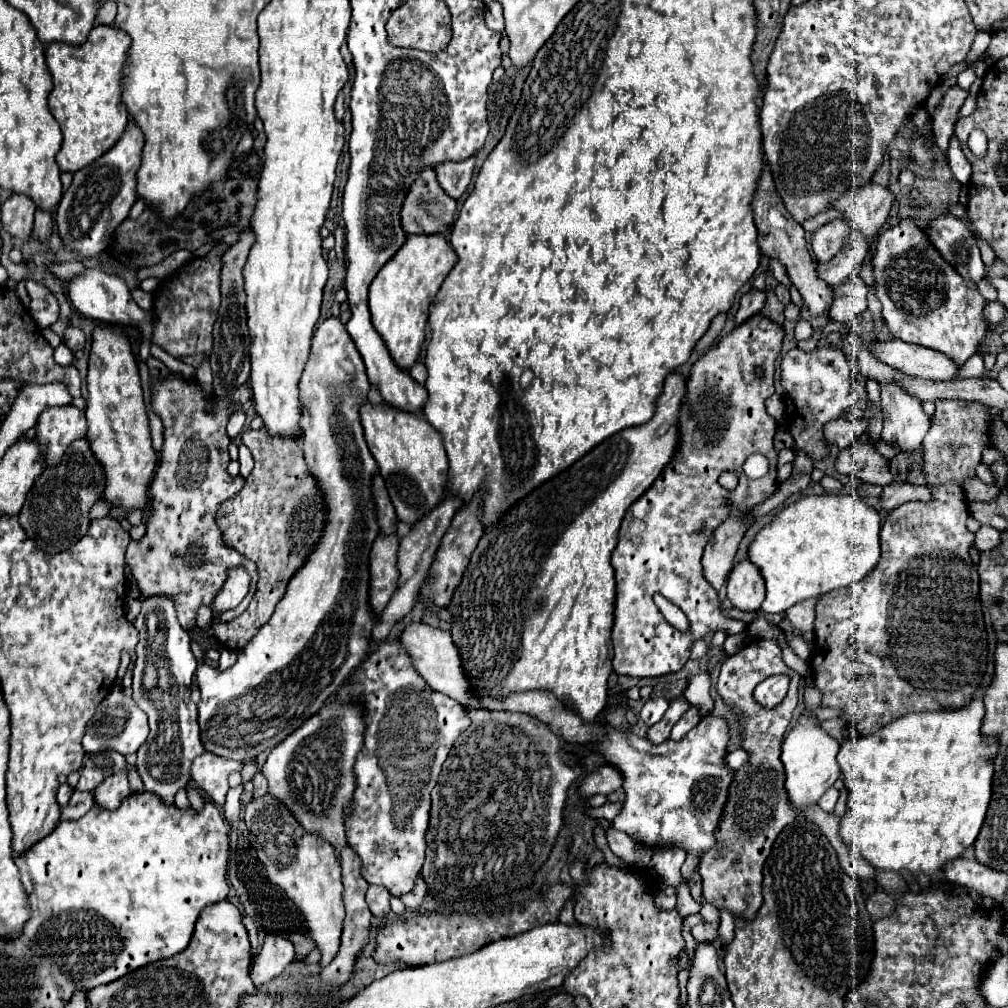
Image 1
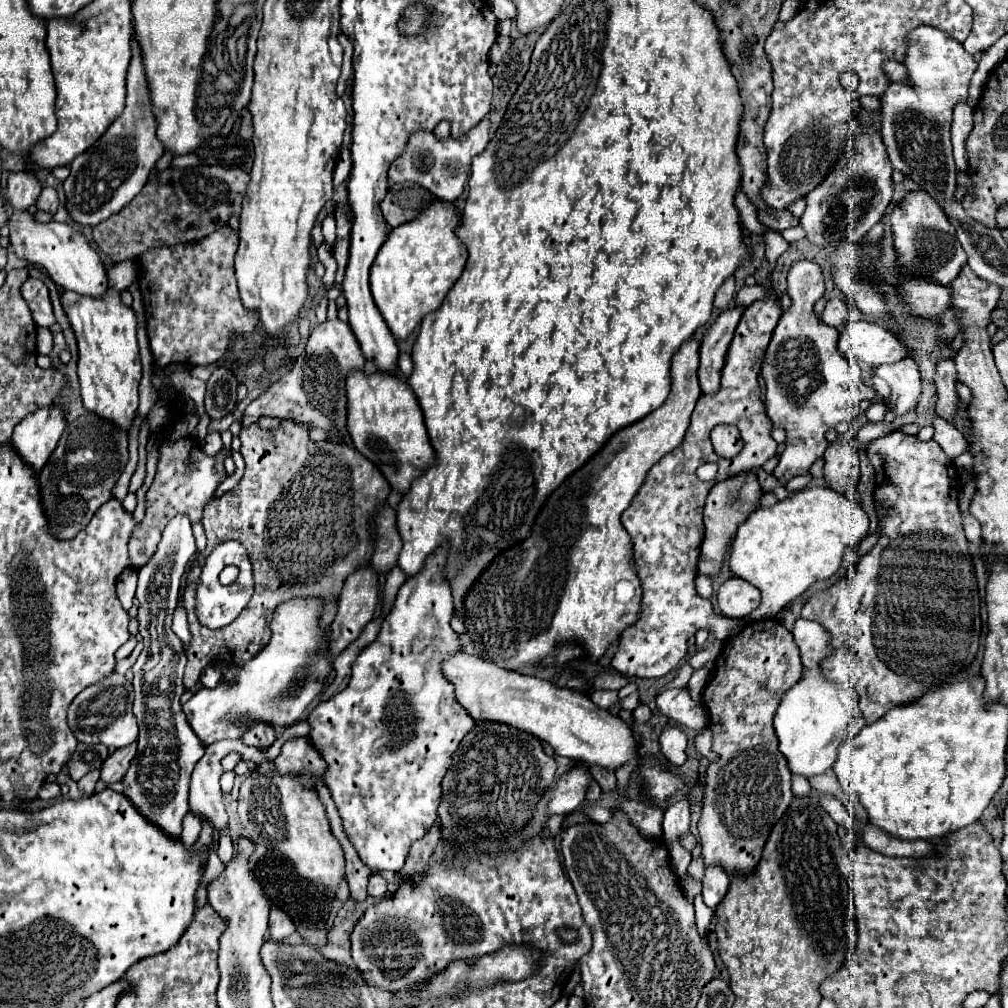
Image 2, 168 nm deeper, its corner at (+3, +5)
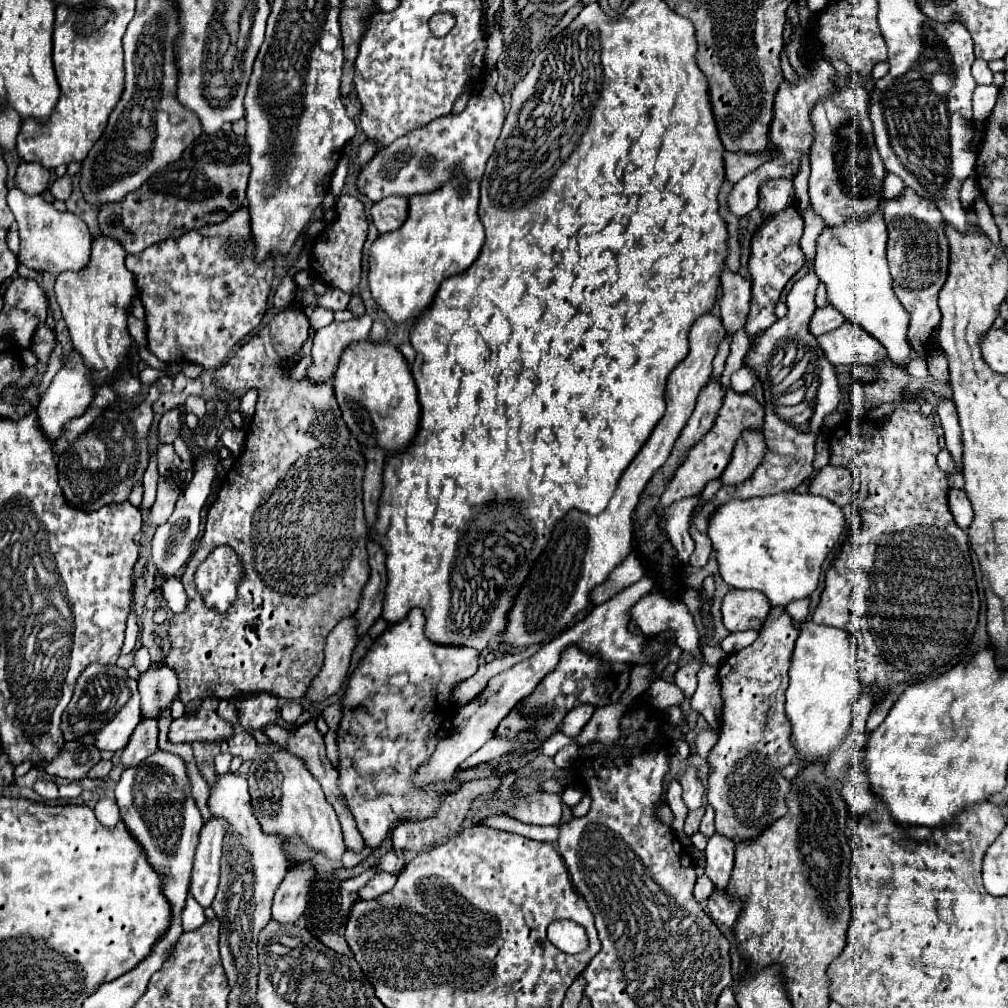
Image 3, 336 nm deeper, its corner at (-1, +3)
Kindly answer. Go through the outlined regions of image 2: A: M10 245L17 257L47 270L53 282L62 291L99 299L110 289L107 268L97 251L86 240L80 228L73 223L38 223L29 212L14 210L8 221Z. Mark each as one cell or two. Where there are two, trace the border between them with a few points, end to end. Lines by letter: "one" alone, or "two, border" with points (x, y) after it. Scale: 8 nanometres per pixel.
A: one

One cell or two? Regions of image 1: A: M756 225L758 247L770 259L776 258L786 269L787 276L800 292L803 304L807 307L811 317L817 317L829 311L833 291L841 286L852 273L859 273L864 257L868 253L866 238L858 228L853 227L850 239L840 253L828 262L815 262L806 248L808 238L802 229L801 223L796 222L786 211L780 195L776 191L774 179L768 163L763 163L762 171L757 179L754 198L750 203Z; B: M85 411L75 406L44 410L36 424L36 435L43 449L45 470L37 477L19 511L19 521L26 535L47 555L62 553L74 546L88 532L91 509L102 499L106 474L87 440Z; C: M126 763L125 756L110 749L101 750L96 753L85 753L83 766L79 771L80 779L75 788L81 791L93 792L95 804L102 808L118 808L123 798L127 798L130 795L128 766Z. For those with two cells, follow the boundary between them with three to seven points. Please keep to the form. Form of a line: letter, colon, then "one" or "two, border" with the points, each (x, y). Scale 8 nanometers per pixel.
A: two, border (816, 262), (814, 264), (814, 272), (833, 288)
B: two, border (86, 437), (74, 439), (65, 448), (58, 461), (46, 468)
C: two, border (126, 769), (111, 773), (93, 791)

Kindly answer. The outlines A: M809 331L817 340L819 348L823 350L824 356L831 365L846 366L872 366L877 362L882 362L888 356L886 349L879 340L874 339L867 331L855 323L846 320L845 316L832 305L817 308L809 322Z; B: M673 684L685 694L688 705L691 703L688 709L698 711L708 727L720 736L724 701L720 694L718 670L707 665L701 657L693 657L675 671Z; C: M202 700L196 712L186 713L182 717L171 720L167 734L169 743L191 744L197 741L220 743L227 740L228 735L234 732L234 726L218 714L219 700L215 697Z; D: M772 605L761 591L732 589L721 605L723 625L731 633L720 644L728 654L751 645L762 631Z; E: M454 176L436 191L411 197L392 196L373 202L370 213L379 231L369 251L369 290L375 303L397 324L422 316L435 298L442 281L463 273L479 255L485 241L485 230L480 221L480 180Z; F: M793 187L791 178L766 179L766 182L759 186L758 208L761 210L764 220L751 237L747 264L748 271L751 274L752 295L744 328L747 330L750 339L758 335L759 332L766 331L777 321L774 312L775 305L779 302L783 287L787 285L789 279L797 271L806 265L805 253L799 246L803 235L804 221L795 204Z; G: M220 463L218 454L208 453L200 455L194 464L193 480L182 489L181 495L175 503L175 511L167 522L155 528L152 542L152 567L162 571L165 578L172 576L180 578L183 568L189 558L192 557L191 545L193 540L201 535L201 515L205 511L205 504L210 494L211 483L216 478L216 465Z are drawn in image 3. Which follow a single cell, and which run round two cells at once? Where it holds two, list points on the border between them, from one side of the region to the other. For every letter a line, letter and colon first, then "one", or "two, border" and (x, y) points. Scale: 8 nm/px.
A: two, border (846, 320), (833, 330), (815, 337)
B: two, border (701, 659), (697, 672), (697, 685), (688, 699)
C: one
D: two, border (758, 631), (748, 629), (731, 632)
E: two, border (408, 197), (406, 217), (402, 223), (394, 230), (379, 234)
F: two, border (794, 202), (779, 211), (764, 218)
G: one

